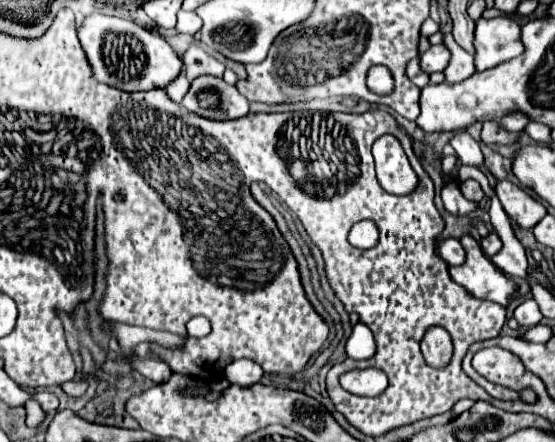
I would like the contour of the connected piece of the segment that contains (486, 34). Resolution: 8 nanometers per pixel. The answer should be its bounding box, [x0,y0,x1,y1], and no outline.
[474,17,520,71]

